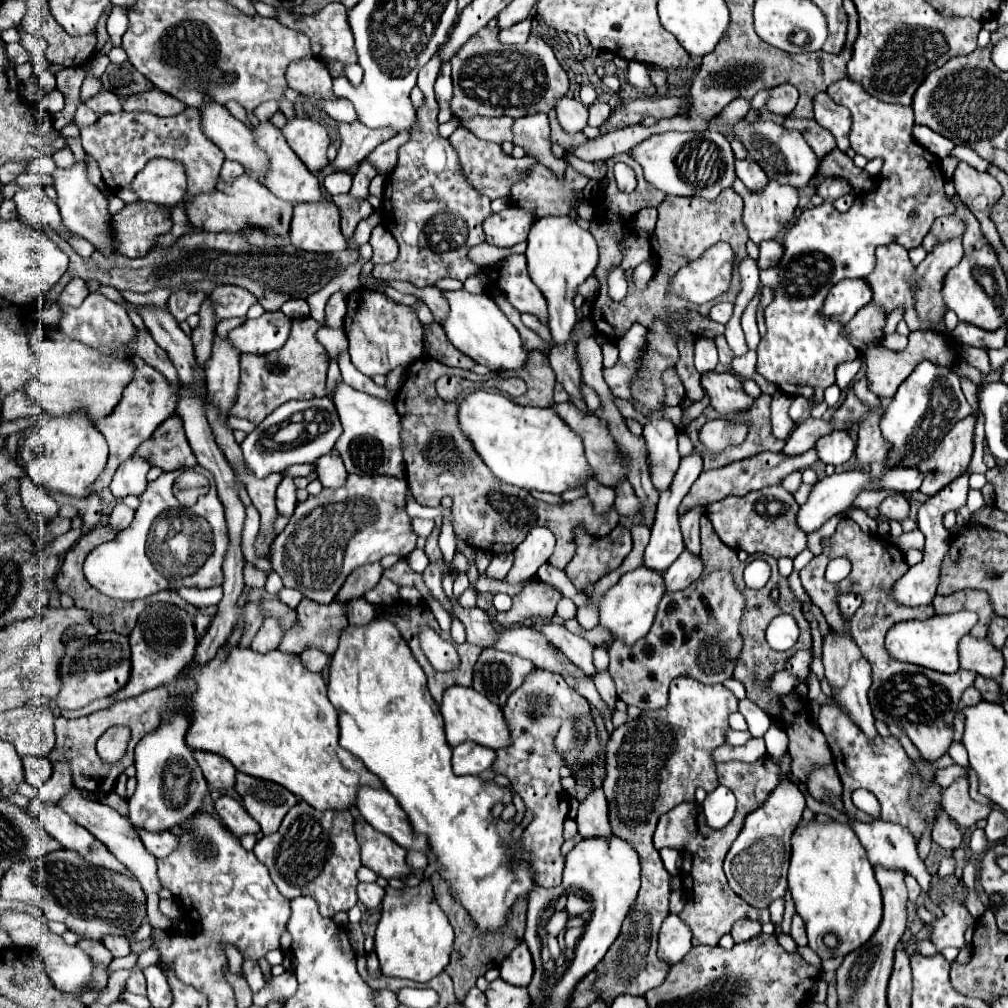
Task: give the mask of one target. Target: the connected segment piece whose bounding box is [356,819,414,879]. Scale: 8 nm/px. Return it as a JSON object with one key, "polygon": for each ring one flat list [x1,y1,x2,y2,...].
{"polygon":[[364,819,356,821,356,837,362,847,362,865,372,869,378,877,404,879,414,873,406,863,406,851]]}

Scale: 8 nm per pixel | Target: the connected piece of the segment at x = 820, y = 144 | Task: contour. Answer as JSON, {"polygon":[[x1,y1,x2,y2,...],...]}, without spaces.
{"polygon":[[784,119,782,123,786,129,794,129,798,133,802,133,802,137,806,139,806,143,814,149,814,153,818,155,818,159,822,159,824,155,828,155,834,147,836,141,832,135,828,135,826,129,822,129,814,119,808,121,800,121,800,119]]}

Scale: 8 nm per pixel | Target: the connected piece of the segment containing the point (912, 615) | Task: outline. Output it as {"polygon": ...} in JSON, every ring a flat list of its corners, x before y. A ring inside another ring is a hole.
{"polygon":[[846,517,838,523,836,533,832,535,832,547,822,551,820,555,816,555,800,571,800,579,802,579,804,589,810,595,812,603,818,605,820,611,824,613,828,625,836,631,850,633,856,639,862,655,870,661,874,683,872,683,868,695,870,695,870,705,872,705,874,717,884,723,896,723,896,725,906,727,908,737,920,749,920,753,928,761,936,761,948,751,948,747,954,741,954,715,958,711,960,697,968,687,974,685,976,677,972,671,964,671,964,669,960,669,952,675,938,673,938,671,932,671,932,669,926,669,920,665,896,661,888,655,888,651,884,647,884,637,894,623,900,623,904,619,918,619,918,617,926,619,926,617,932,617,932,613,934,613,932,605,904,607,892,599,892,585,906,571,908,571,908,563,904,559,904,553,894,543,884,541,880,535,862,533,862,529,852,519],[834,557,846,557,852,561,850,575,836,585,832,585,824,579,826,565],[840,591,862,595,862,605,858,607,858,611,854,613,854,617,850,621,842,619,840,609,836,605,836,595]]}

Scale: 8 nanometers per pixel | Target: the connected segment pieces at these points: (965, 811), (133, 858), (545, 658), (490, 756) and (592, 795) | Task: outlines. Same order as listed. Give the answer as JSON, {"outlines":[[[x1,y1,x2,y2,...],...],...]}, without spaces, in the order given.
{"outlines":[[[958,777,948,789,942,791,942,807,960,827,972,827,978,819,986,819,992,811,990,805,978,803,968,795,966,777]],[[74,785,68,789,68,793,60,799,58,805,60,805,78,825,82,825,84,829,88,829,98,841,102,841,102,843,110,849,110,853,112,853,120,863,124,863,124,865,128,867,128,871,142,883,144,893,146,893,146,912,150,924,154,928,160,928,162,930,170,929,171,920,163,916,159,911,160,898,158,891,160,891,162,885,160,885,160,881,158,881,156,857,152,857,152,855,144,849,144,845,142,845,142,841,140,841,136,829,132,827,132,823,130,823,126,817,120,817,120,813,116,813,112,807,108,807,108,805,104,805,104,803,100,803,100,801,84,799,84,797,80,795,80,789,76,789]],[[528,625,500,631,500,637,498,637,494,649,508,651,512,655,530,659,536,667,552,669,554,673,560,673,560,675,568,675,574,679,586,679,588,677,558,647,554,647,540,631,536,631]],[[462,743,452,749,452,769,456,775,478,775,492,767,496,759,496,751,476,745,476,743]],[[602,787,590,791,584,801,580,801,576,815,578,831,582,837,610,837,612,829,608,823,608,803]]]}

